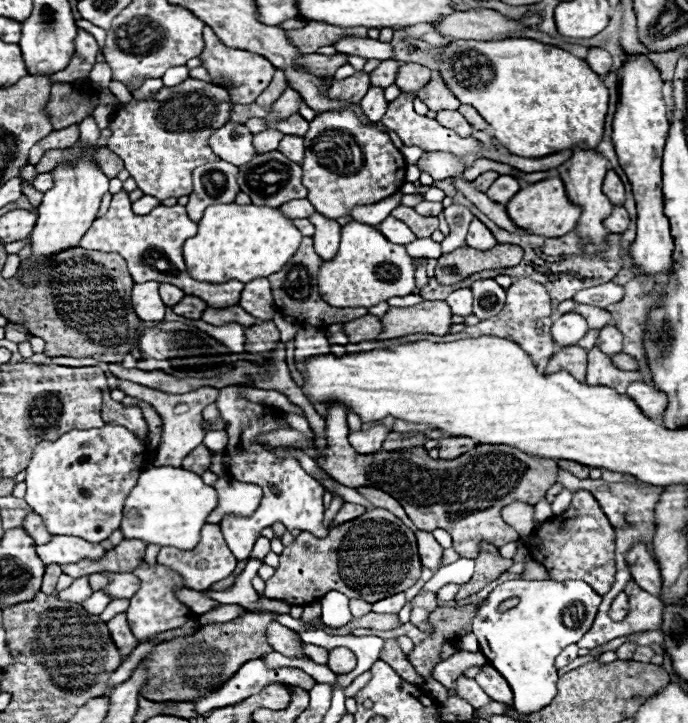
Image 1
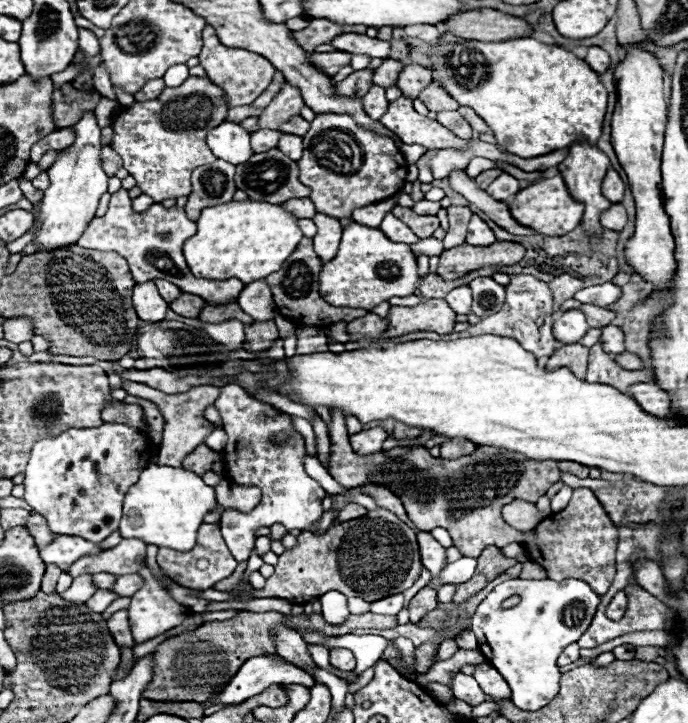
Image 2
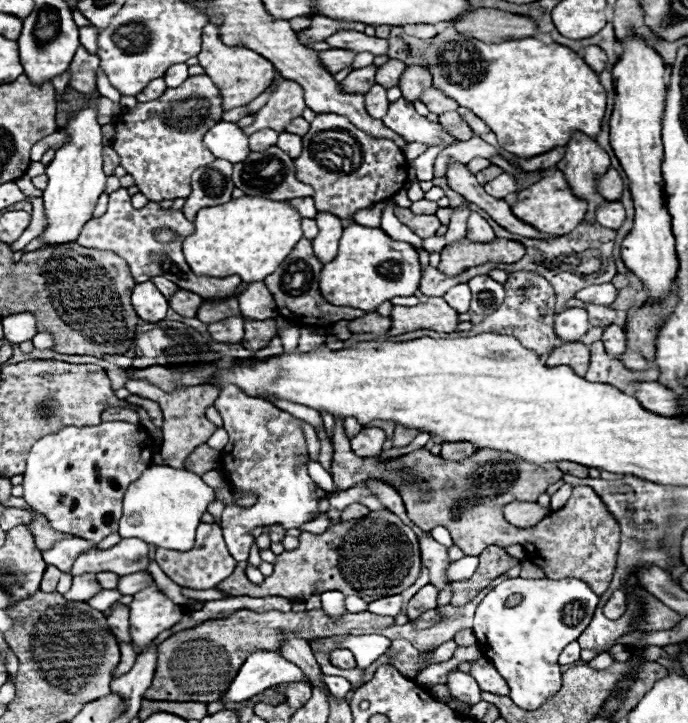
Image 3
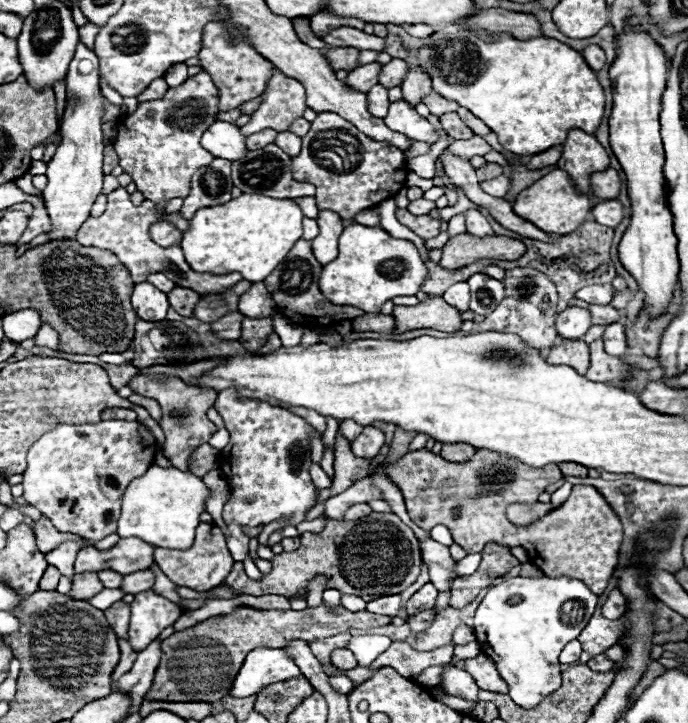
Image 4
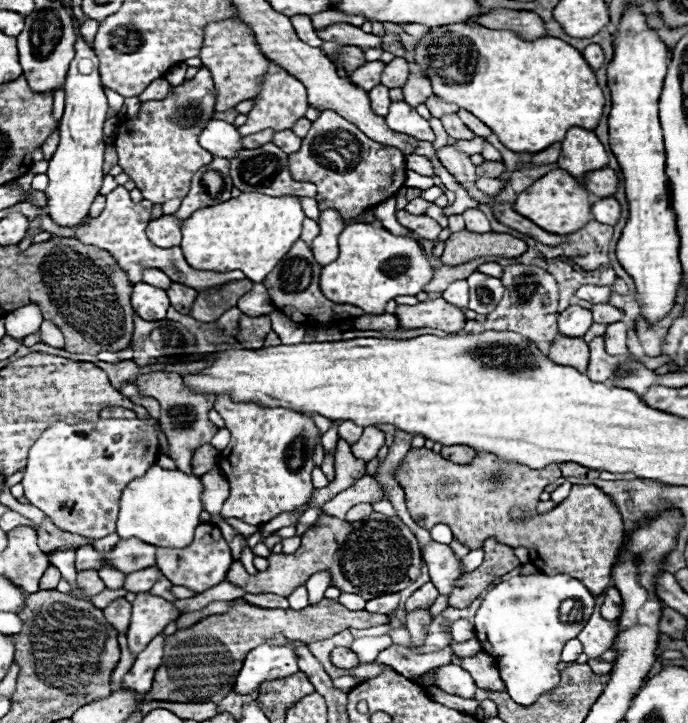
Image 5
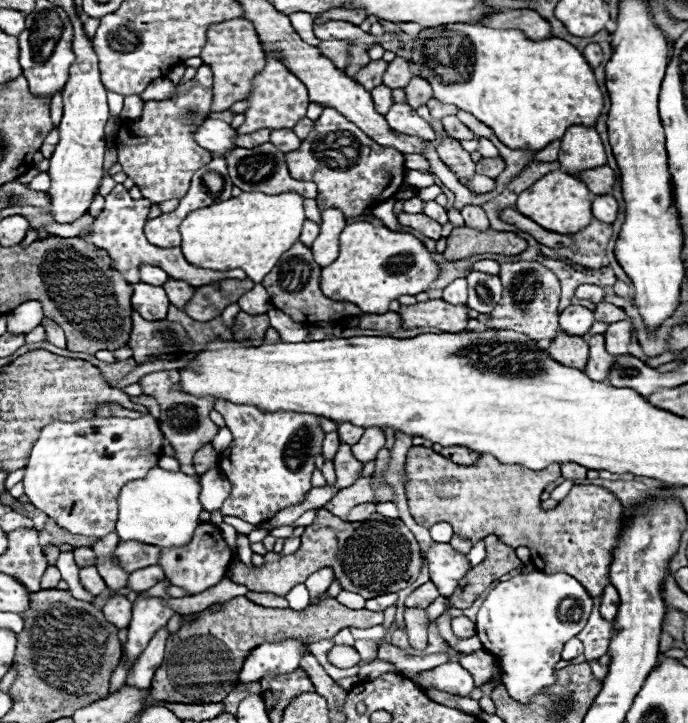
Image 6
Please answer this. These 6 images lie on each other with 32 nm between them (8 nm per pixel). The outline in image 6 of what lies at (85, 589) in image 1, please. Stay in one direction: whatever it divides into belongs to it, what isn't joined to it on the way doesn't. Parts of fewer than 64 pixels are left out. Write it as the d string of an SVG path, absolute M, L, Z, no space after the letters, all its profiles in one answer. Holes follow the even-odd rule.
M88 566L88 568L82 568L82 570L80 570L80 582L82 582L84 588L90 590L90 594L94 594L94 596L98 596L98 594L102 594L102 592L106 590L104 580L100 578L100 574L98 574L98 570L96 570L94 566Z

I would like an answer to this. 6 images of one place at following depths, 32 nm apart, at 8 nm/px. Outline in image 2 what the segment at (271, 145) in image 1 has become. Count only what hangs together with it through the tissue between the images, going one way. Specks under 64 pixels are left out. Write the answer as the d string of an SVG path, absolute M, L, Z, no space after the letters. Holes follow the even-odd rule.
M262 128L258 132L252 132L250 134L252 150L254 152L266 152L268 148L276 148L276 144L280 140L280 134L282 132L276 132L276 130L270 130L270 128Z

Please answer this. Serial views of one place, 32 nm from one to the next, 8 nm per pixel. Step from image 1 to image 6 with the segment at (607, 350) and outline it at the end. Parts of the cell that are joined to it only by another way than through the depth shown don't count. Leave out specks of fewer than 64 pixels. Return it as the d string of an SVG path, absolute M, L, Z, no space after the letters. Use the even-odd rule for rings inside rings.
M614 322L608 326L606 330L606 350L612 356L622 356L628 354L628 344L630 344L630 330L632 324L630 322Z

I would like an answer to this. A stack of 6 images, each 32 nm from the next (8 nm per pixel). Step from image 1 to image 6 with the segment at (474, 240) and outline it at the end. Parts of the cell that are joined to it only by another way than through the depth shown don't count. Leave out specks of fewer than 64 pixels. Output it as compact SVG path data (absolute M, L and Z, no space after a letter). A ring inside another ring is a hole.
M464 206L462 208L462 216L464 216L464 222L470 224L470 228L486 230L490 226L488 218L486 218L486 212L482 210L482 206Z

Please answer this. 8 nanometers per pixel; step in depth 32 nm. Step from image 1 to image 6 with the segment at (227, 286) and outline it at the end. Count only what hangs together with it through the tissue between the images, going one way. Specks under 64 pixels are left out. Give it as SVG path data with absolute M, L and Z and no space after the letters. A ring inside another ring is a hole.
M116 184L114 190L106 196L106 206L102 210L102 214L94 220L94 226L92 226L92 234L86 236L84 240L86 242L92 242L96 244L98 248L106 250L108 256L112 258L112 266L130 282L130 284L136 284L140 282L140 276L136 274L138 266L142 262L148 262L148 264L154 264L154 266L160 266L164 268L164 272L176 280L186 280L190 286L204 286L204 284L212 284L212 282L218 282L218 280L226 280L226 278L246 278L246 272L244 270L224 270L224 272L214 272L214 270L208 270L208 268L198 268L194 264L190 264L180 246L174 246L174 248L158 248L154 244L150 244L144 236L144 224L146 224L146 216L148 216L148 210L150 210L150 200L148 198L140 198L140 200L132 200L128 190L122 186L122 184Z

